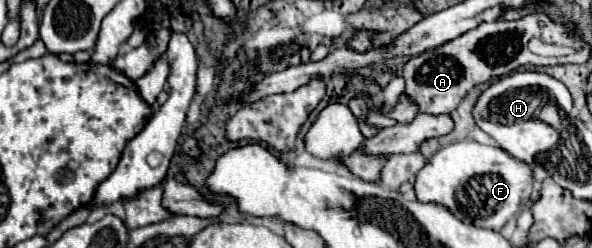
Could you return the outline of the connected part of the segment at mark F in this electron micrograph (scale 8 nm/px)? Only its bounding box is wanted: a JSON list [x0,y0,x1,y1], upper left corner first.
[413,141,533,231]

